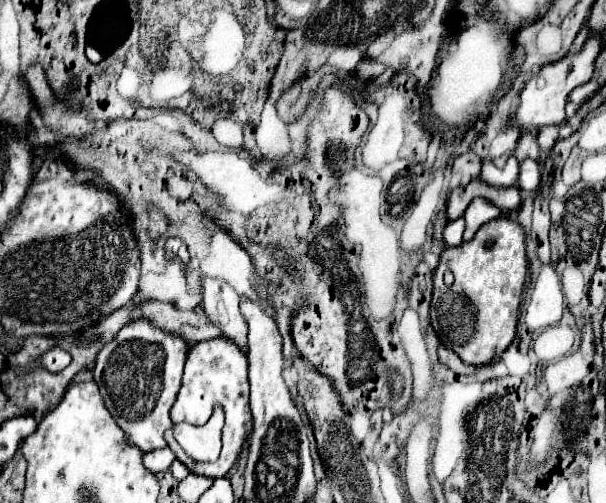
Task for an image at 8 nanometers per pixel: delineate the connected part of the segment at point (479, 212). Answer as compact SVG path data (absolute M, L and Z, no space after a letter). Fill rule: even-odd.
M475 199L475 201L471 201L471 205L465 209L465 215L463 215L463 219L465 219L463 241L471 241L473 235L475 235L475 231L481 225L497 219L499 215L501 215L501 209L495 207L495 205L491 205L491 201L487 201L487 199Z

